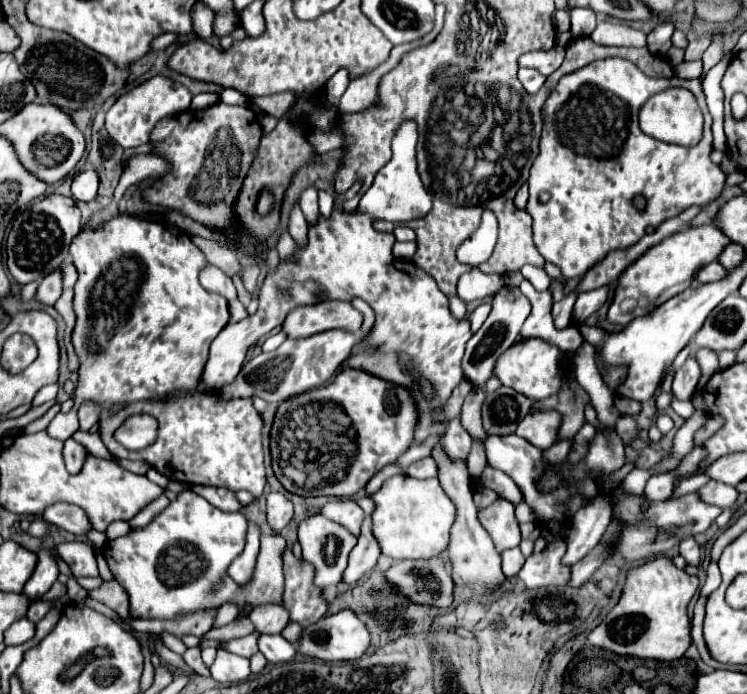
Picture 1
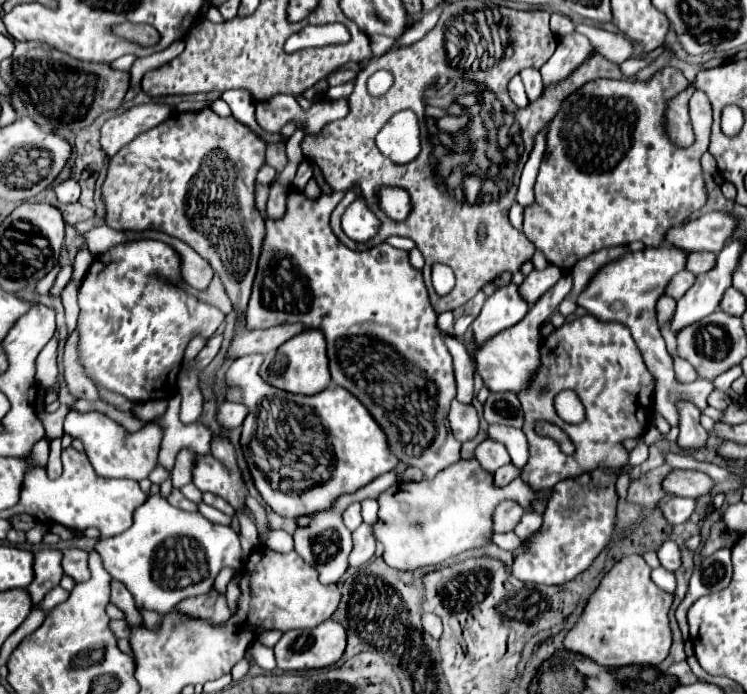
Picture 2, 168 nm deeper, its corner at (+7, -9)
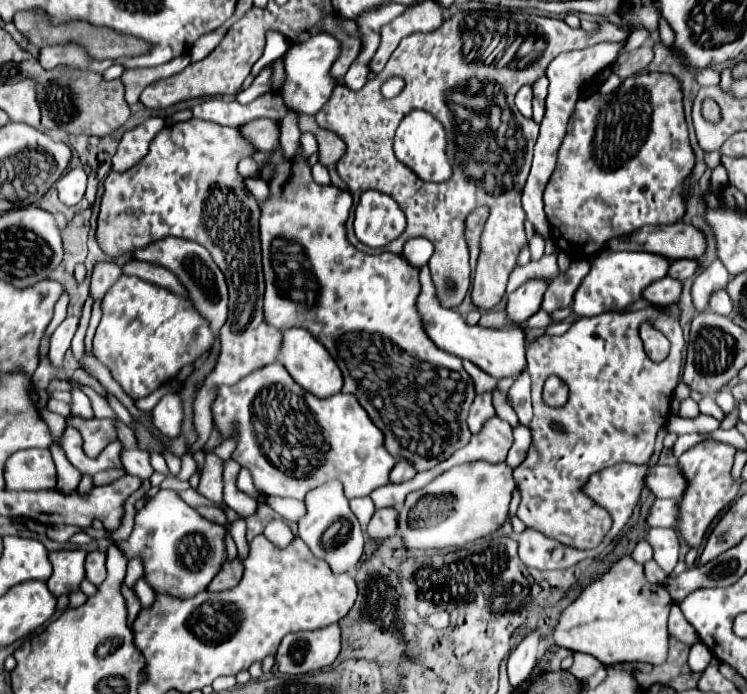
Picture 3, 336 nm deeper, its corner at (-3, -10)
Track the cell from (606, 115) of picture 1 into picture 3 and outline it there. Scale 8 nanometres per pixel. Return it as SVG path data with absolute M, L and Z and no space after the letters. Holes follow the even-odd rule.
M648 72L646 76L626 78L620 84L620 88L610 92L610 94L602 96L600 92L592 92L588 98L578 100L576 110L574 110L574 114L570 118L570 124L568 124L568 134L566 134L562 146L560 146L560 152L558 152L556 170L554 170L550 182L544 190L544 210L546 210L548 222L552 226L552 240L554 240L556 248L562 250L564 254L568 254L570 258L592 258L592 256L600 254L602 250L606 250L606 246L612 238L628 236L634 230L640 230L642 226L648 226L648 224L674 224L674 222L680 222L682 216L686 214L684 182L692 174L694 164L696 164L696 158L694 158L694 150L692 150L690 140L688 140L688 126L686 126L686 120L684 120L682 84L676 76L664 76L660 72Z

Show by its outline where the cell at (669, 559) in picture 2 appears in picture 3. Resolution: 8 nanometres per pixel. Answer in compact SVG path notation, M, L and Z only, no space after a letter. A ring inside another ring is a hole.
M650 528L648 542L654 548L654 560L658 562L658 566L666 574L672 574L680 556L680 538L676 530L674 528Z

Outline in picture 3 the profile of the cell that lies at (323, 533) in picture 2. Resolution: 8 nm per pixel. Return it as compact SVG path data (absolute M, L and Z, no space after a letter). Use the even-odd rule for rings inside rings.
M328 482L318 486L306 494L306 510L308 514L298 522L298 536L308 544L312 554L320 560L326 560L334 574L350 572L358 566L362 548L364 548L364 534L354 518L354 512L344 498L340 482Z

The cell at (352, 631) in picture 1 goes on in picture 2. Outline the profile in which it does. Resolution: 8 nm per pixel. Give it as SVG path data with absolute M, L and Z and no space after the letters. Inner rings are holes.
M328 619L314 629L286 631L280 637L280 641L274 645L274 655L276 655L276 665L282 671L308 671L308 669L324 669L334 665L342 657L344 647L346 647L344 627L334 619Z

